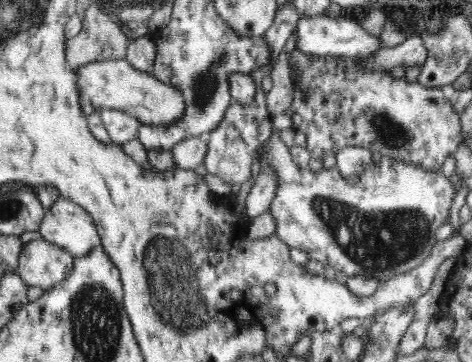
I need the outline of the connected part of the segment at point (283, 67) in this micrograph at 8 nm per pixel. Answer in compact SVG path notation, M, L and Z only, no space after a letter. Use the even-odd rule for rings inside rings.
M283 47L279 57L277 57L277 61L275 61L275 65L273 65L273 69L271 69L272 88L266 94L267 108L269 108L271 117L280 113L285 114L294 99L293 81L287 58L285 47Z

